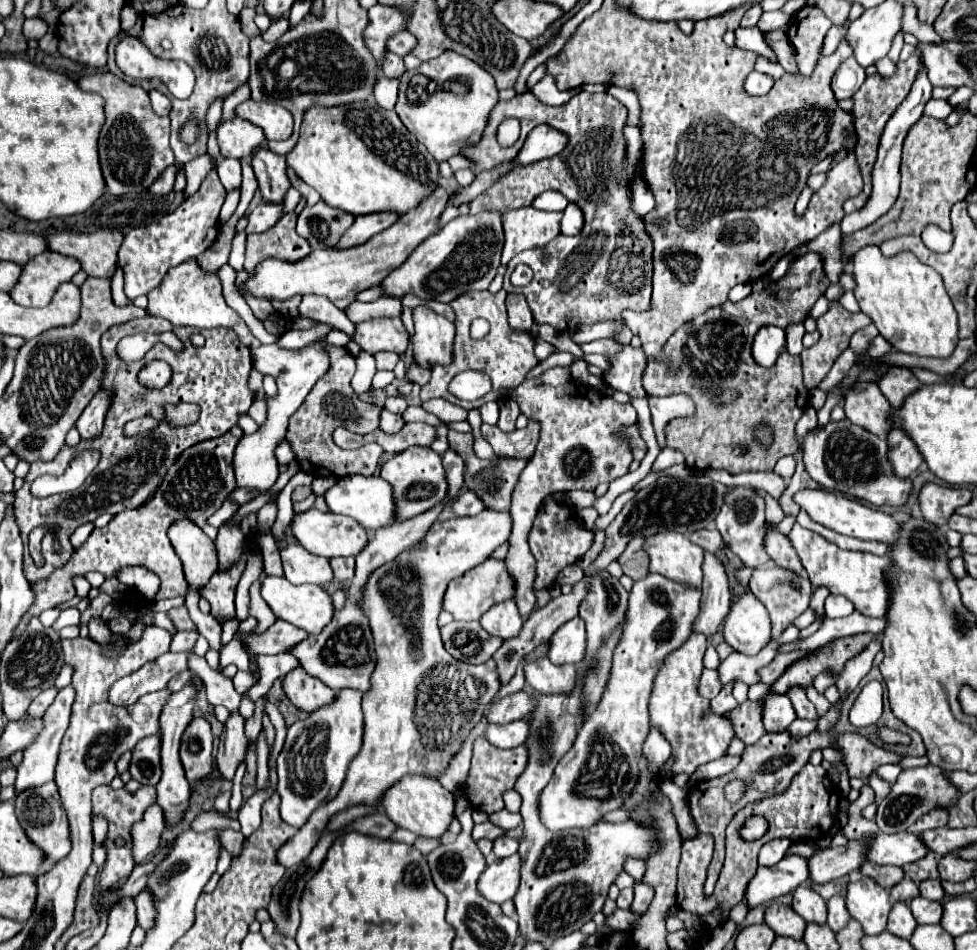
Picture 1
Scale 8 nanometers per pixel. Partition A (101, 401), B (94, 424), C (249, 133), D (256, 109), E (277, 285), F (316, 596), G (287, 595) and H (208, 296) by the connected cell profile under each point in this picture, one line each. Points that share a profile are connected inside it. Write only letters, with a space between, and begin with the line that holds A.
A B
C
D
E
F G
H

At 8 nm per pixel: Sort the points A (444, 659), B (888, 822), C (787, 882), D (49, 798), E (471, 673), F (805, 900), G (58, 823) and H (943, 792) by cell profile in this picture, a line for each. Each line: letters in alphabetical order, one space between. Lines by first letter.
A E
B H
C
D G
F

